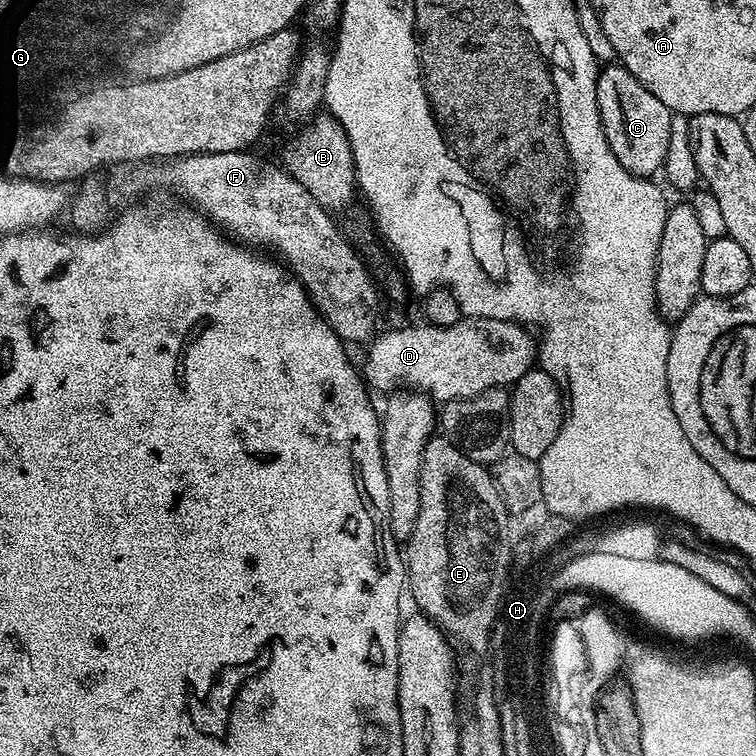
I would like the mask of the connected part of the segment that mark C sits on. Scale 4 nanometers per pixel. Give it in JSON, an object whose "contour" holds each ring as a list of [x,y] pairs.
{"contour":[[[615,62],[601,67],[596,77],[596,105],[598,114],[602,122],[602,130],[614,158],[622,162],[622,166],[635,176],[645,178],[655,177],[655,172],[659,173],[664,166],[664,159],[667,157],[667,147],[670,146],[670,122],[673,112],[630,70],[626,70],[624,65]]]}

